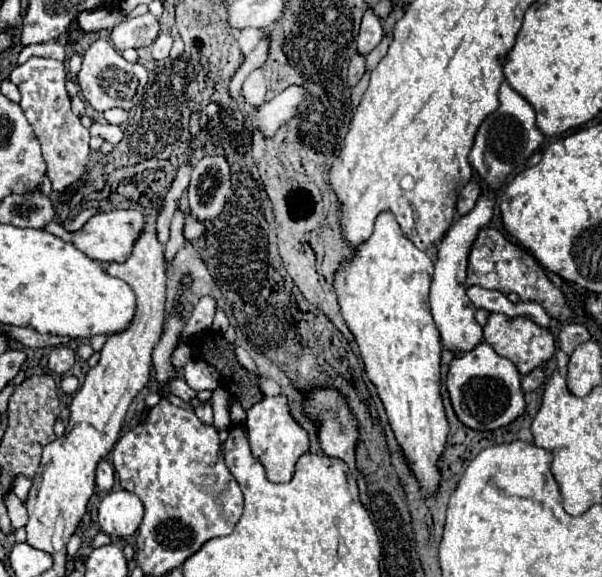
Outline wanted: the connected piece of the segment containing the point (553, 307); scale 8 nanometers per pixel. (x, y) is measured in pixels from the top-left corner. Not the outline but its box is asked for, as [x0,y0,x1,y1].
[467,228,575,322]

